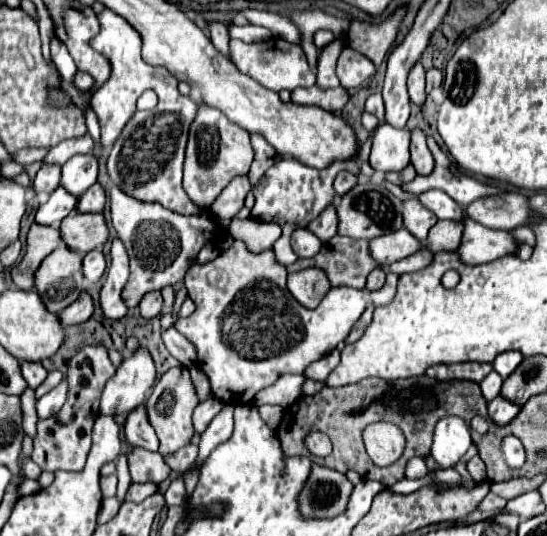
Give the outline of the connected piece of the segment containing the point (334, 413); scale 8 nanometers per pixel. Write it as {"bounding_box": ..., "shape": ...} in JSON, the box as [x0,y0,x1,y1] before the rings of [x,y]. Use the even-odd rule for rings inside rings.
{"bounding_box":[276,376,484,486],"shape":[[[416,376],[416,378],[406,378],[406,380],[394,380],[394,382],[386,382],[380,378],[364,378],[358,384],[348,384],[342,388],[324,386],[318,394],[300,396],[292,406],[288,406],[276,434],[282,444],[284,456],[306,456],[306,448],[302,446],[304,436],[314,430],[326,432],[334,446],[332,454],[326,458],[316,458],[316,456],[308,454],[312,462],[332,468],[332,470],[338,470],[342,474],[346,474],[348,470],[356,470],[366,480],[378,480],[384,486],[392,486],[396,480],[404,478],[406,462],[412,456],[420,456],[420,458],[428,456],[428,450],[432,446],[432,432],[440,418],[460,416],[466,422],[472,420],[474,402],[484,402],[482,392],[478,392],[478,390],[480,390],[478,384],[474,384],[470,380],[440,382],[440,380],[434,380],[428,376]],[[380,420],[394,422],[396,426],[402,428],[402,432],[406,436],[404,454],[400,456],[398,462],[394,462],[392,466],[386,466],[386,468],[376,466],[368,458],[368,454],[364,450],[364,442],[362,442],[362,430],[370,422],[380,422]],[[416,420],[422,420],[426,424],[426,428],[422,432],[416,432],[412,428],[412,422],[416,422]]]}

